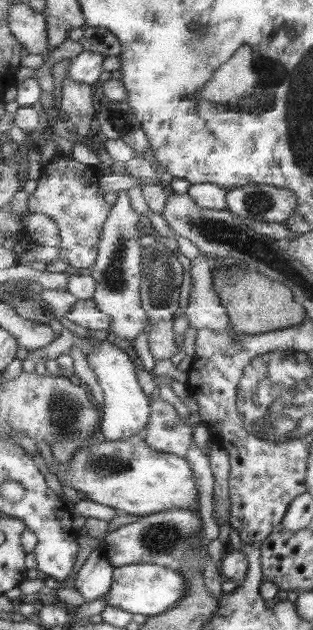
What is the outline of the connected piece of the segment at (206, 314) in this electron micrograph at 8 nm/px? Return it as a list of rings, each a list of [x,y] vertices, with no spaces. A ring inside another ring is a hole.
[[[206,255],[192,260],[190,274],[193,287],[184,314],[197,330],[211,328],[216,332],[226,332],[234,329],[233,320],[215,291],[213,269],[212,261]]]

